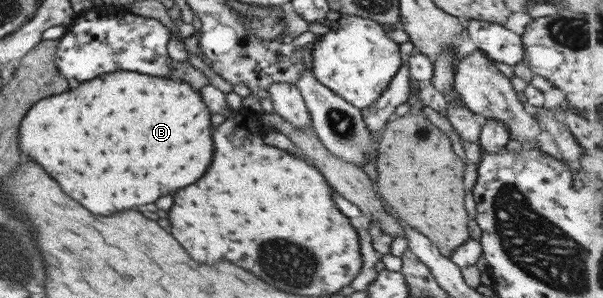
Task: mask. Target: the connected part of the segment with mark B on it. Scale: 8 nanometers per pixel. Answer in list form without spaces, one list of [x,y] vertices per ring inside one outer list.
[[[109,73],[81,83],[77,89],[45,97],[25,114],[19,126],[19,147],[39,163],[73,199],[97,215],[113,215],[139,205],[149,205],[161,195],[195,183],[213,157],[209,111],[183,81],[145,77],[141,73]]]

